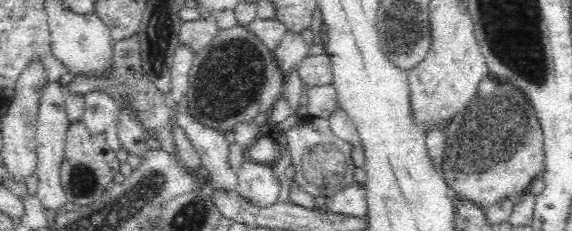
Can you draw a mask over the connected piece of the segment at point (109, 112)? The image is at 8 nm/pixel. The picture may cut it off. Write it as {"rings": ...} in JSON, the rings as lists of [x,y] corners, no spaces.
{"rings":[[[91,91],[83,95],[84,111],[80,118],[91,136],[105,134],[114,125],[118,113],[117,102],[105,91]]]}

